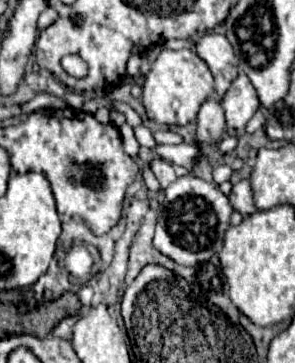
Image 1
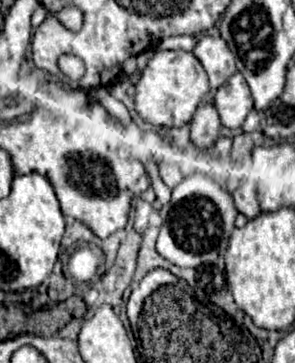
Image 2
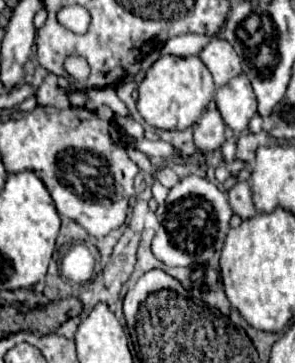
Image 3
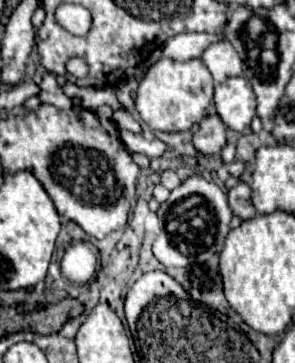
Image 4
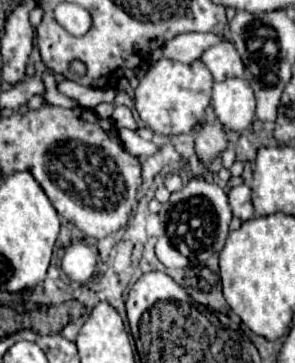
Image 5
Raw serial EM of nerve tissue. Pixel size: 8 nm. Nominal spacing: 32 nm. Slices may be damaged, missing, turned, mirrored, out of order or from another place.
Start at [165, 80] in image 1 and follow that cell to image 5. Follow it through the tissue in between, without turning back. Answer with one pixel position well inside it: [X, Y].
[173, 97]

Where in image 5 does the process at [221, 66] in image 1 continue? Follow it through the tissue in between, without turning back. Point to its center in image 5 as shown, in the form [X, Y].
[224, 62]

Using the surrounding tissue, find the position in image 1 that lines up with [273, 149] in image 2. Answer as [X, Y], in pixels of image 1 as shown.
[278, 150]

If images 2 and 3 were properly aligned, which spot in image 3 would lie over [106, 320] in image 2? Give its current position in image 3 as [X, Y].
[101, 319]

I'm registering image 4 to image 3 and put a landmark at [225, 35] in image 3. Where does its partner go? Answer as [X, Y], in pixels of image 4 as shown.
[225, 35]

